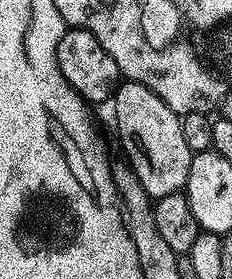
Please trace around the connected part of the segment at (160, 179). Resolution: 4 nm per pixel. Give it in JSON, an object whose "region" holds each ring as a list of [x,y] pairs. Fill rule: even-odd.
{"region":[[[123,80],[118,88],[114,90],[112,98],[112,106],[114,105],[114,125],[118,128],[118,141],[122,144],[125,160],[130,162],[132,171],[136,171],[136,179],[140,179],[140,183],[144,187],[144,191],[148,191],[148,195],[155,199],[163,197],[164,195],[172,195],[173,193],[181,193],[185,190],[186,180],[188,179],[188,171],[190,170],[191,152],[188,143],[184,143],[184,134],[181,133],[182,119],[179,114],[172,111],[172,107],[168,107],[168,103],[164,103],[164,99],[160,99],[160,95],[156,95],[148,87],[144,87],[135,81]]]}

